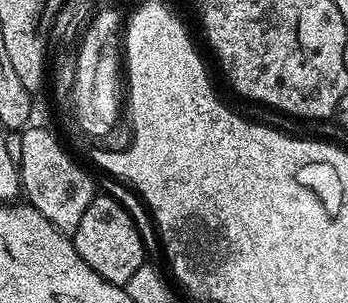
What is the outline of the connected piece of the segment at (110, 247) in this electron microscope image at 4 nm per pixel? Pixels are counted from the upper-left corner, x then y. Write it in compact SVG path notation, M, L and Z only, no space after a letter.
M96 194L89 201L81 221L73 233L73 242L77 253L105 281L125 285L145 261L143 255L143 235L135 224L135 219L111 195Z

